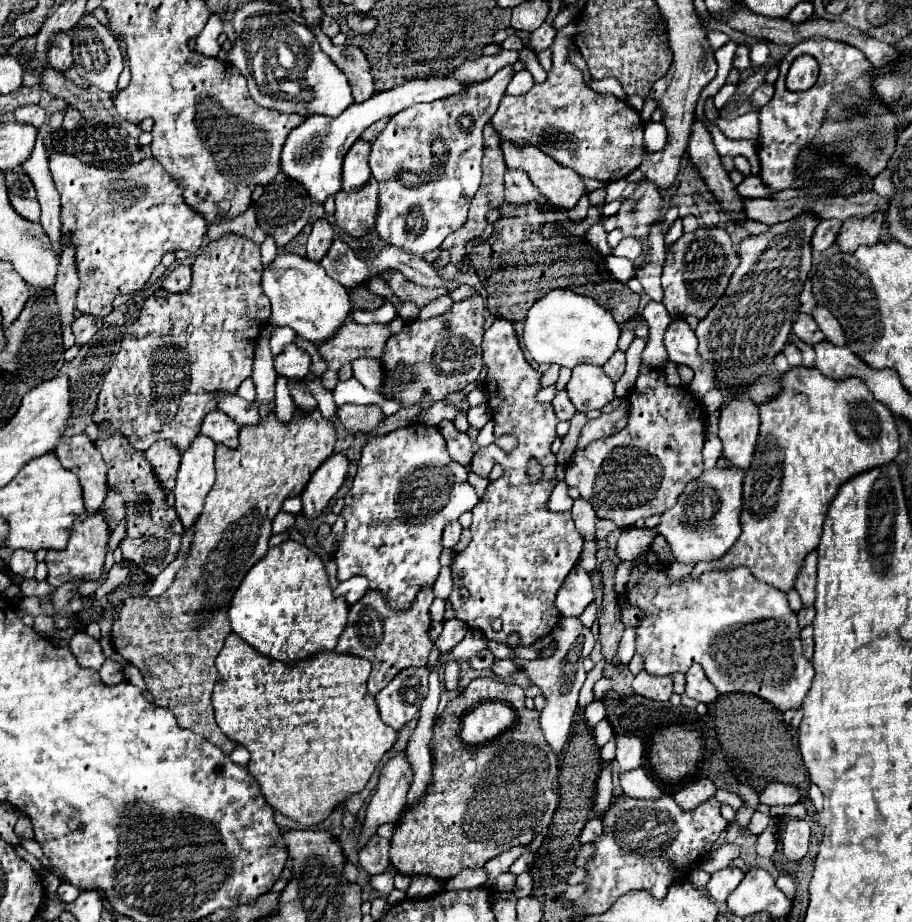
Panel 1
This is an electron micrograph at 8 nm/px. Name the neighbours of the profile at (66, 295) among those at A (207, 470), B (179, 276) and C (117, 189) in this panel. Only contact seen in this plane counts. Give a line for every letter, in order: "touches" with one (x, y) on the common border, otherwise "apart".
A: apart
B: apart
C: touches (76, 268)

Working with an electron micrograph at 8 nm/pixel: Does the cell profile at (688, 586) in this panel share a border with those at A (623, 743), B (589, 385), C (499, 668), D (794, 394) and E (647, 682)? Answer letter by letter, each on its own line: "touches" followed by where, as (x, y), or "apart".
A: apart
B: apart
C: apart
D: touches (747, 569)
E: touches (655, 674)

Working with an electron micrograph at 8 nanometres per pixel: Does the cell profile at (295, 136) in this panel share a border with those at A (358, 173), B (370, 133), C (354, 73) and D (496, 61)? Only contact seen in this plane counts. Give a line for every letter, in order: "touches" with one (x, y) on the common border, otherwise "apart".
A: touches (342, 162)
B: touches (371, 124)
C: touches (365, 100)
D: touches (456, 79)

